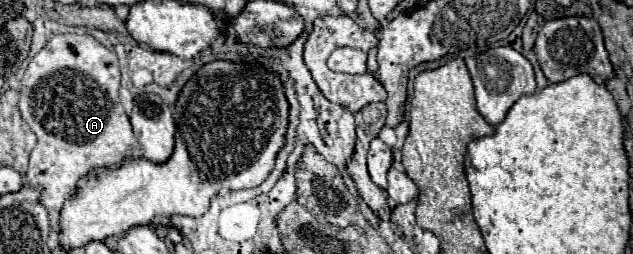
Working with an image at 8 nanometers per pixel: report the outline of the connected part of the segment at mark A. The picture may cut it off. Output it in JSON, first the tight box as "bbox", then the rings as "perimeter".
{"bbox":[20,35,142,231],"perimeter":[[[56,35],[46,47],[30,61],[20,89],[20,115],[32,127],[38,137],[38,145],[30,155],[30,167],[26,171],[26,185],[38,185],[44,189],[40,201],[48,209],[50,225],[58,231],[58,215],[62,203],[74,193],[76,181],[94,167],[118,167],[128,157],[142,157],[140,143],[136,141],[128,115],[118,99],[120,89],[120,63],[116,53],[106,49],[92,35]]]}

